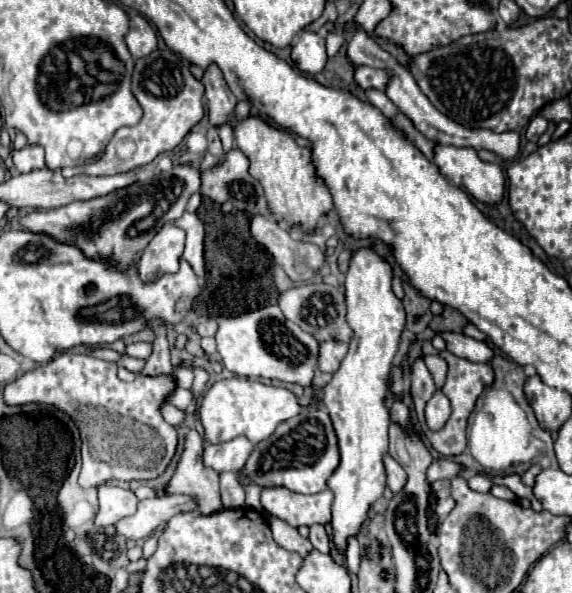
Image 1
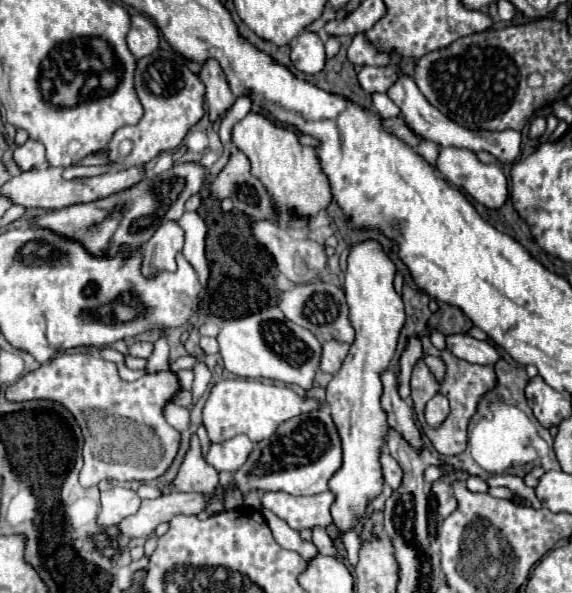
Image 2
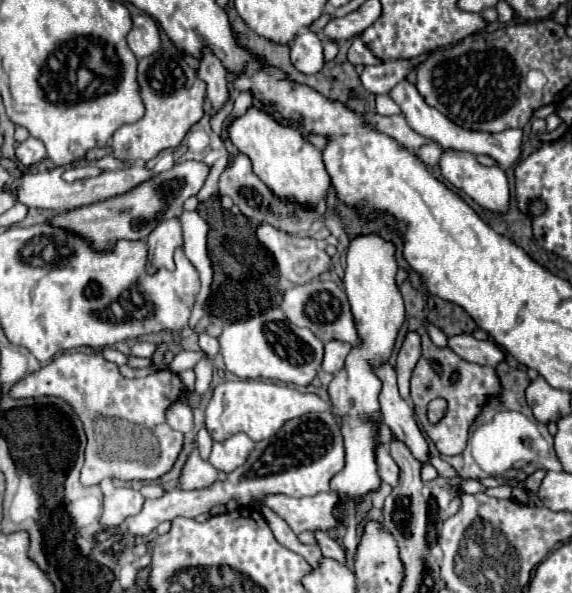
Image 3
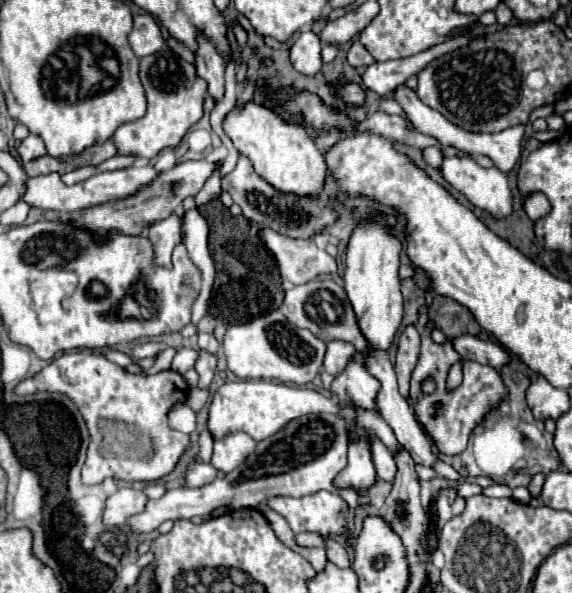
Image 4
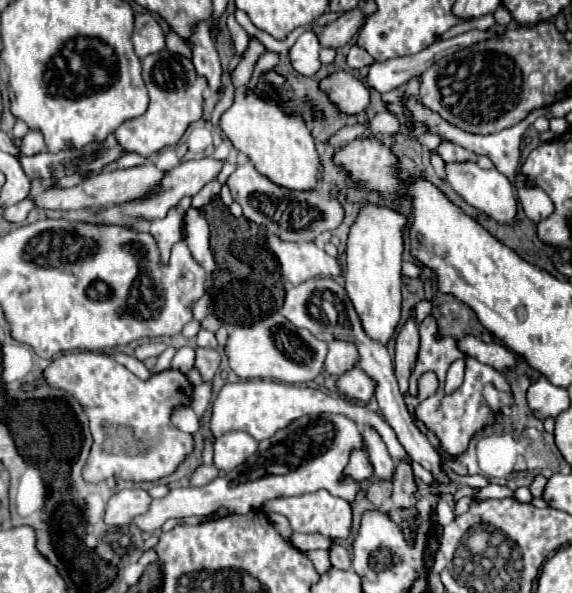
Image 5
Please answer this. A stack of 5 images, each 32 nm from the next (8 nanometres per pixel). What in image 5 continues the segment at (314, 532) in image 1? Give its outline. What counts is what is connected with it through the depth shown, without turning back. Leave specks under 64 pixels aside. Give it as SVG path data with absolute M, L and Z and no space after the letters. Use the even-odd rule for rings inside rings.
M334 542L334 548L330 550L330 562L338 570L348 570L350 568L350 552Z

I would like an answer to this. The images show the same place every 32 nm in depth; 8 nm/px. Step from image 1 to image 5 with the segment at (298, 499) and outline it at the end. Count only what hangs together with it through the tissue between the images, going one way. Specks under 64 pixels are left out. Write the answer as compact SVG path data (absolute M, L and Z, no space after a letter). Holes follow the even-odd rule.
M320 490L314 494L304 494L304 496L292 496L292 498L276 498L276 500L266 503L263 511L284 514L290 520L290 526L294 532L322 534L332 540L346 540L352 534L352 508L350 508L350 504L342 498L328 494L326 490ZM267 504L270 504L270 510L267 508Z

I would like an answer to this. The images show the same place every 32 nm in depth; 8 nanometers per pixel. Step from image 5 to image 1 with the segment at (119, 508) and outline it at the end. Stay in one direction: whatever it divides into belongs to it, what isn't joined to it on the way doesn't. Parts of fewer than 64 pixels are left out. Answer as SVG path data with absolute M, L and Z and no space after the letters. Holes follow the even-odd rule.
M100 486L98 488L100 510L96 514L96 526L112 526L118 520L136 512L138 498L132 490L124 490L118 486Z

